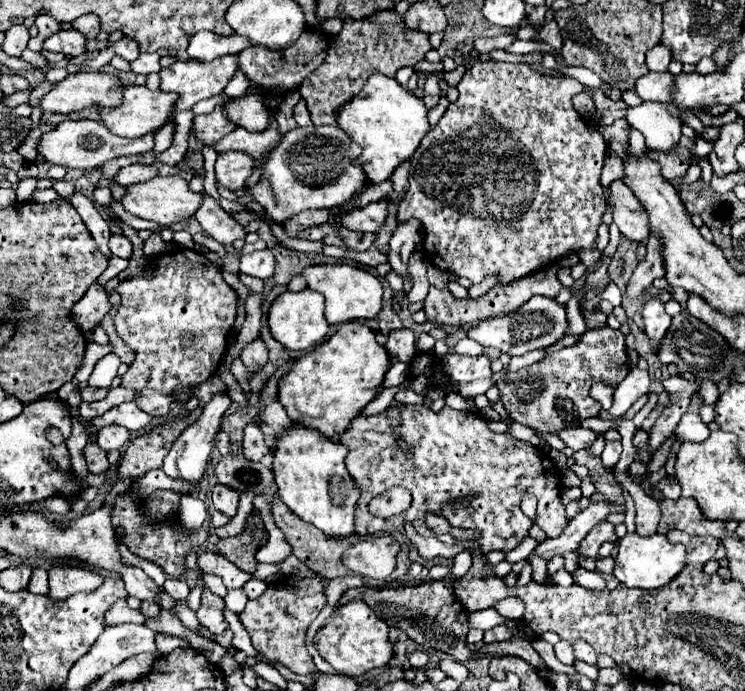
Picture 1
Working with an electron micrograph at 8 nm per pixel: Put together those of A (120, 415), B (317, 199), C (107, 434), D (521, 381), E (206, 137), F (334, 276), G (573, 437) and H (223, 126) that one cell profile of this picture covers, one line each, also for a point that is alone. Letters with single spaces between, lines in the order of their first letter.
A
B
C
D
E H
F
G

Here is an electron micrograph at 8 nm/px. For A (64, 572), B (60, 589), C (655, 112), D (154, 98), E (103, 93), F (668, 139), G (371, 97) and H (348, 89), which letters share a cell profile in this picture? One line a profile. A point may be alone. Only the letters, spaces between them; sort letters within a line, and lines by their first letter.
A B
C F
D
E
G
H

